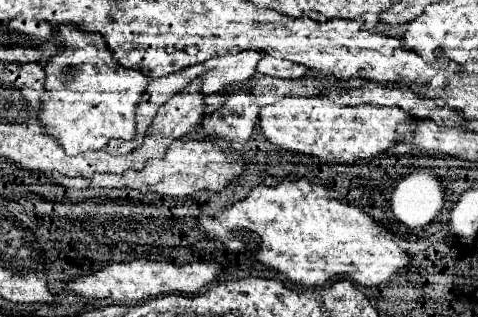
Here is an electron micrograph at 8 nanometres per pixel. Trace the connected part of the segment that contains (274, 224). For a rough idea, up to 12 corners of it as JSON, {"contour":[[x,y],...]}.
{"contour":[[304,178],[200,216],[292,284],[410,266],[376,218]]}

